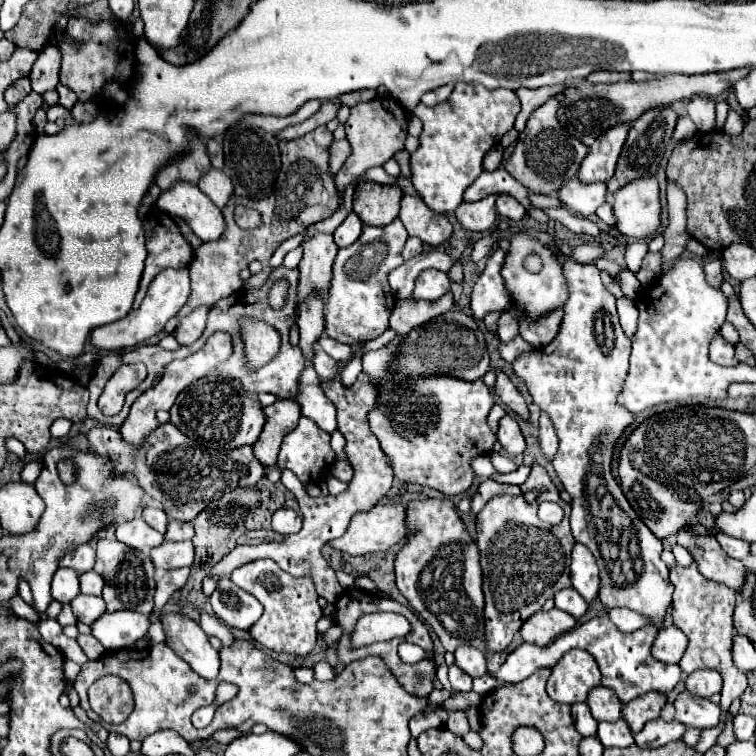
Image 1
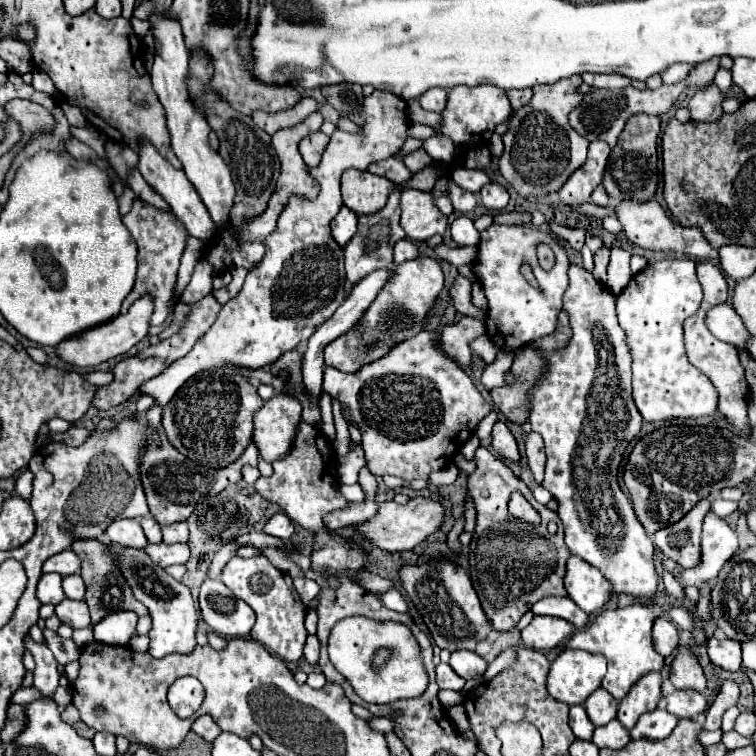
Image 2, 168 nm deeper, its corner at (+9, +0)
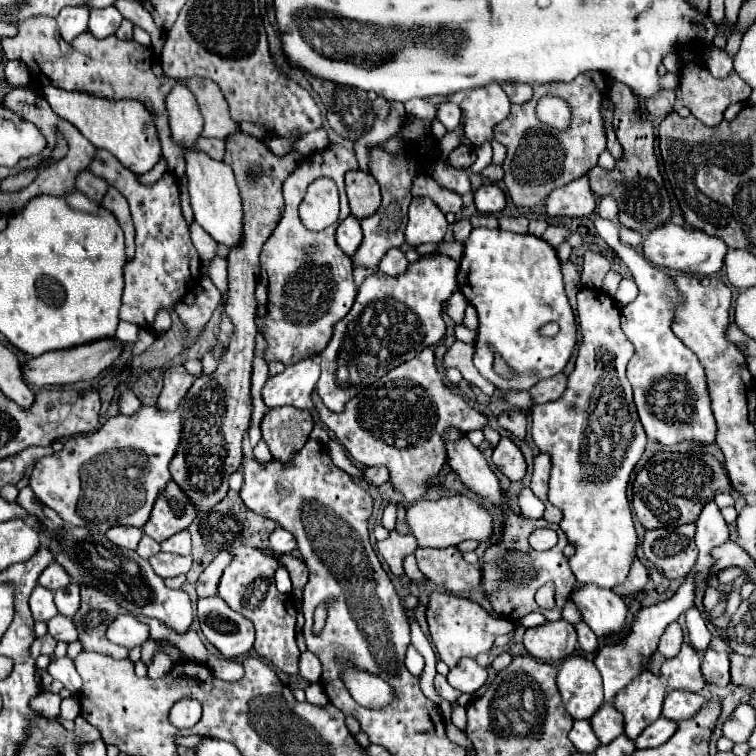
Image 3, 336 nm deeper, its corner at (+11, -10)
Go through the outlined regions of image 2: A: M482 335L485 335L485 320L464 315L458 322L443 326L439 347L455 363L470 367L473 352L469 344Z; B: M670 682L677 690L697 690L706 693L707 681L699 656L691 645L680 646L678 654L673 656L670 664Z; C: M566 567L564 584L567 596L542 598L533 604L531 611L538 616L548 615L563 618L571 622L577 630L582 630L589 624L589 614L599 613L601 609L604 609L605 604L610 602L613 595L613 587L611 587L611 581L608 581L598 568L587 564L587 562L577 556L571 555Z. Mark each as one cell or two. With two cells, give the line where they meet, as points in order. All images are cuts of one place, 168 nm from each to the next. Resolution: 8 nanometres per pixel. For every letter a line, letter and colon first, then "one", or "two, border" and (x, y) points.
A: one
B: one
C: two, border (567, 596), (578, 606), (588, 614)

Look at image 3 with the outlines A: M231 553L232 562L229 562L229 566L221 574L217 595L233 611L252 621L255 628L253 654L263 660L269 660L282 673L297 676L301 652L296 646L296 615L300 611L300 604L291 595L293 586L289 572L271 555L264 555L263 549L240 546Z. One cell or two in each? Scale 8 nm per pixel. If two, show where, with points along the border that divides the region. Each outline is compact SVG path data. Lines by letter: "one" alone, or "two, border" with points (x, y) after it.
A: two, border (280, 564), (274, 573), (275, 586), (282, 592), (290, 593)

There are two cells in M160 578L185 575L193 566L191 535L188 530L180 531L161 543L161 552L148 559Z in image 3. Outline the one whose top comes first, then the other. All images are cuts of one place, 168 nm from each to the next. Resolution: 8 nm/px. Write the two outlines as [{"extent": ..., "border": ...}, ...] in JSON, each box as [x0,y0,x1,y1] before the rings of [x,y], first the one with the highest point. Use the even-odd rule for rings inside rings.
[{"extent":[161,530,191,556],"border":[[[188,530],[180,531],[164,540],[161,551],[181,556],[191,555],[191,535]]]},{"extent":[148,551,193,579],"border":[[[164,551],[159,552],[155,556],[151,556],[148,562],[150,562],[154,572],[163,579],[185,575],[193,566],[193,558],[191,555],[181,556]]]}]

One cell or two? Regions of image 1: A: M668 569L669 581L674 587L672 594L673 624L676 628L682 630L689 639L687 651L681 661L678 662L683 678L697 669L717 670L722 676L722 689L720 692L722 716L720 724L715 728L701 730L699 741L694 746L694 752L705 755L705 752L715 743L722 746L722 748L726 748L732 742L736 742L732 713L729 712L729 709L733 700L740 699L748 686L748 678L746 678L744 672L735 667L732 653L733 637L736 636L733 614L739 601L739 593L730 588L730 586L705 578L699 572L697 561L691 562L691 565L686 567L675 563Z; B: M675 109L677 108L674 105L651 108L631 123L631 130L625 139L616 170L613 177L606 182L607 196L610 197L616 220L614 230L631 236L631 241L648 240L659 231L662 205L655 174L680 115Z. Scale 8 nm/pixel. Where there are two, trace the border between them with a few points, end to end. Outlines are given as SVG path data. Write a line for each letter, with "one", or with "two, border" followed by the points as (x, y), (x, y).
A: two, border (728, 712), (725, 714), (723, 726), (716, 737), (716, 742)
B: two, border (654, 175), (635, 176), (619, 187), (610, 197)

